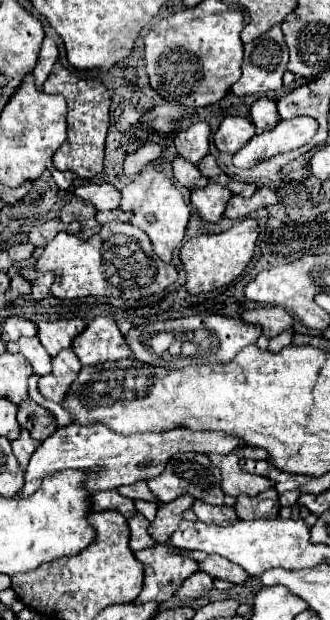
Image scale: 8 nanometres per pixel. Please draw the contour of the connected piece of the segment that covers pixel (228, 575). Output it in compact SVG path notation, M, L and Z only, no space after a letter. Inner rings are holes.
M178 551L180 555L186 555L190 559L196 559L200 565L200 571L208 573L214 579L230 581L234 585L242 585L250 579L250 575L236 563L220 557L220 555L204 555L202 551Z

